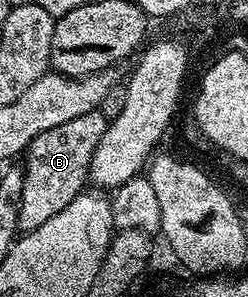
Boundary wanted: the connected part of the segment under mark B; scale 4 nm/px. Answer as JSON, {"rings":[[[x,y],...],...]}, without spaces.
{"rings":[[[96,109],[88,112],[88,116],[76,116],[76,120],[60,124],[60,128],[48,128],[48,132],[40,132],[40,136],[30,142],[24,151],[26,166],[24,192],[18,213],[19,231],[40,228],[44,220],[52,220],[56,212],[68,208],[68,204],[72,204],[72,200],[87,189],[92,156],[107,125],[108,119],[103,116],[101,109]]]}

